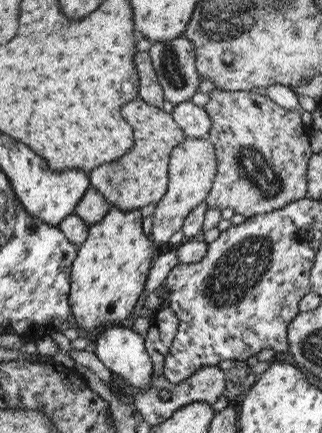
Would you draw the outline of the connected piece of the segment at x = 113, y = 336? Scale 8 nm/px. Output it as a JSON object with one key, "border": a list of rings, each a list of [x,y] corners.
{"border":[[[113,325],[99,332],[93,350],[103,366],[135,388],[135,393],[147,390],[151,380],[152,362],[143,339],[132,328]]]}

